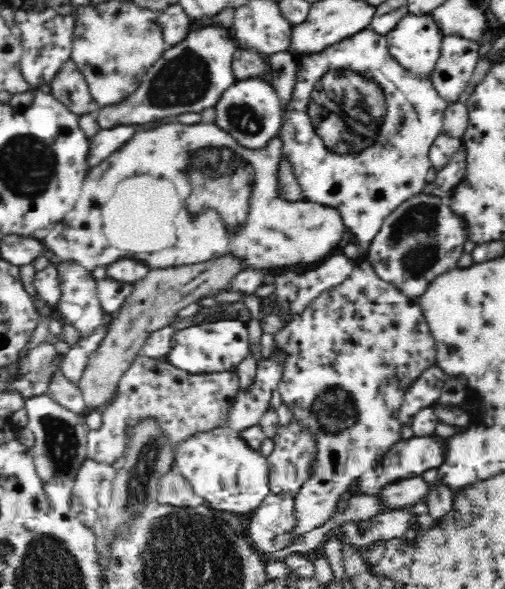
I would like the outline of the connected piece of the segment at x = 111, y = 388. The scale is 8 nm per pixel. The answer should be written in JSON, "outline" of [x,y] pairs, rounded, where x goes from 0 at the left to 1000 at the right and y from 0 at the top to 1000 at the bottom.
{"outline":[[[453,428],[406,445],[343,453],[343,458],[337,453],[299,458],[291,472],[267,479],[263,482],[267,492],[259,506],[248,513],[248,520],[226,531],[228,537],[224,533],[216,537],[214,569],[174,608],[176,618],[150,654],[164,667],[172,696],[186,696],[192,689],[212,689],[224,683],[224,676],[232,672],[232,655],[238,654],[240,640],[277,604],[295,567],[335,553],[358,523],[390,513],[394,506],[418,504],[430,494],[451,489],[461,472],[489,455],[491,447],[483,445],[475,433]]]}

